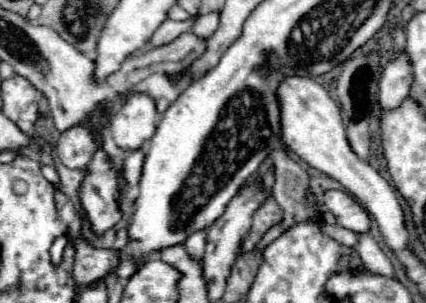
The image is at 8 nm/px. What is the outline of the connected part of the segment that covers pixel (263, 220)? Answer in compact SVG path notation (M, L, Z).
M268 198L262 208L256 210L254 214L254 222L252 222L252 230L248 234L248 238L242 242L242 252L246 250L252 250L258 240L266 234L268 228L272 228L274 224L278 224L282 220L282 208L274 202L274 198Z

